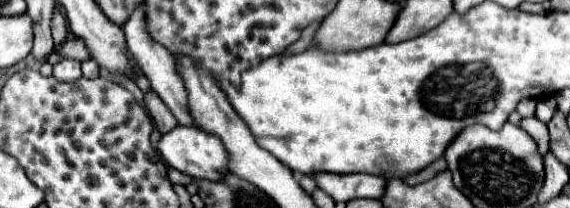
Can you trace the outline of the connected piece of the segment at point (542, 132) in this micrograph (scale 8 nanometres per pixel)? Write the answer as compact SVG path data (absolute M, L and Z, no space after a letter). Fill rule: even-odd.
M531 117L531 119L523 119L521 127L537 141L539 153L545 155L549 151L549 131L547 131L547 125L541 123L537 117Z

